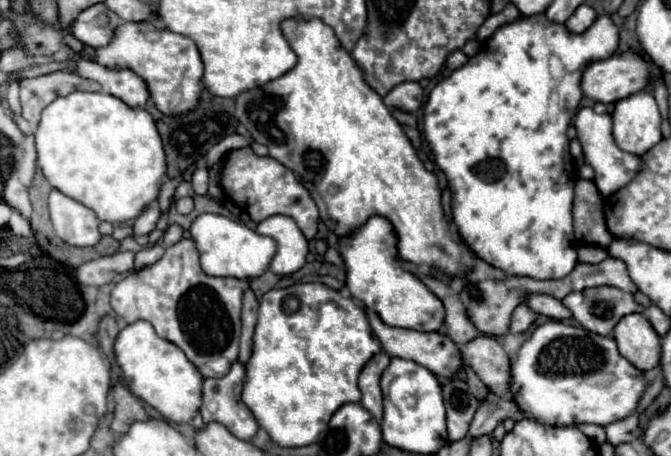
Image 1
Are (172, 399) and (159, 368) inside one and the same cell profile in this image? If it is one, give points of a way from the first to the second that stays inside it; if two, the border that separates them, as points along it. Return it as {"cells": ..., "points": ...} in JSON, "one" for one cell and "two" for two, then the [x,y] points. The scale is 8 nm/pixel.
{"cells":"one","points":[[171,378]]}

